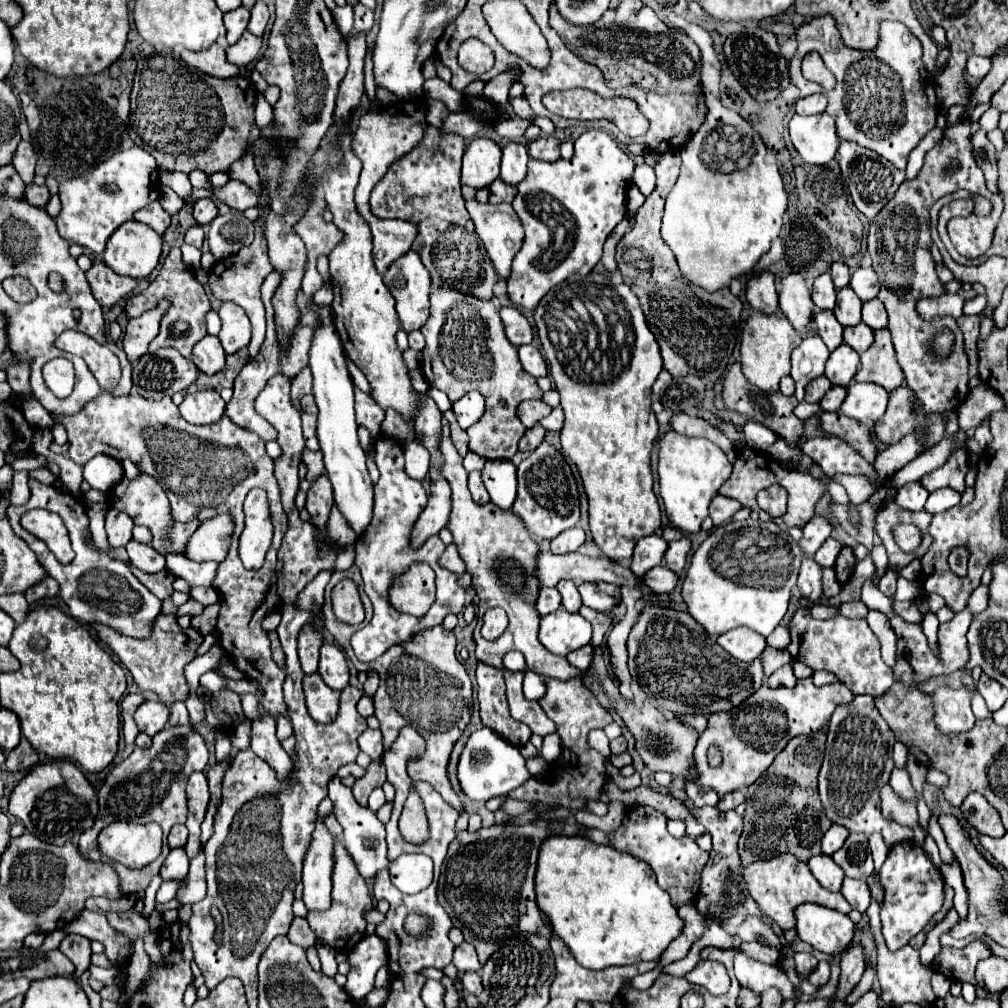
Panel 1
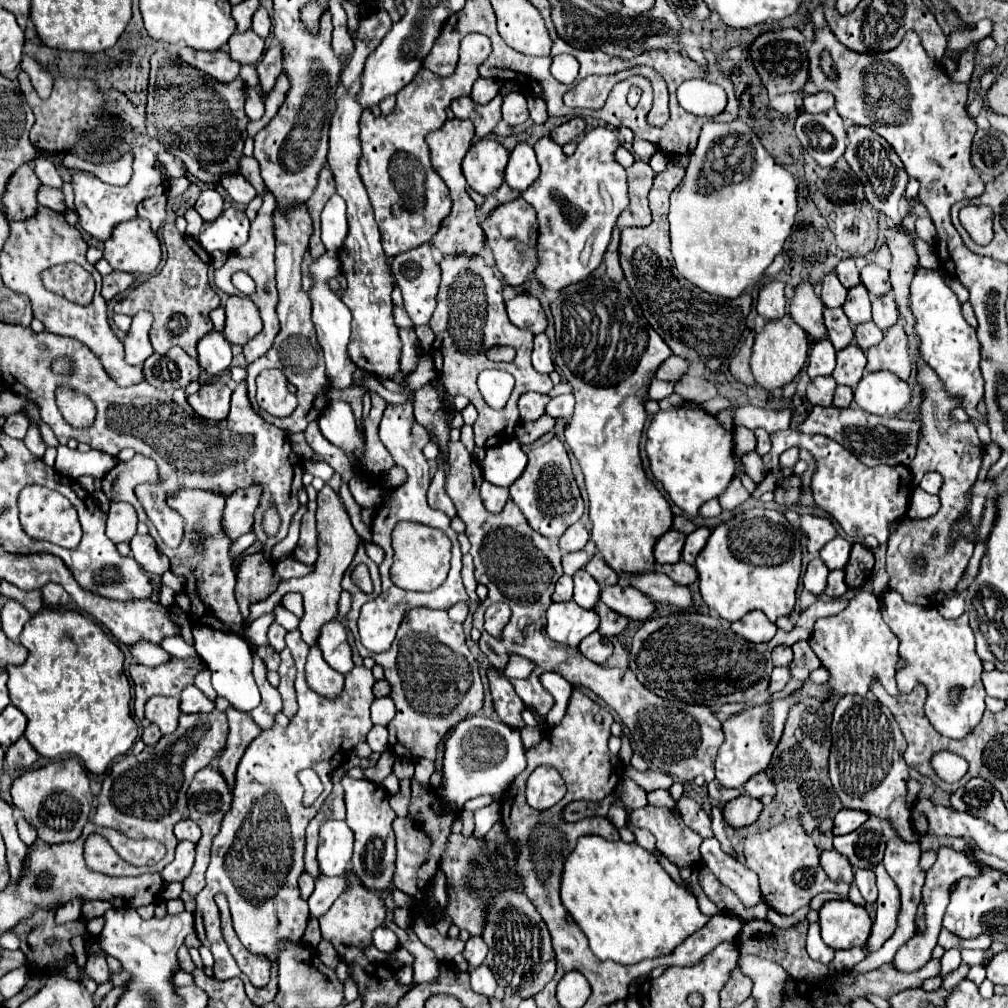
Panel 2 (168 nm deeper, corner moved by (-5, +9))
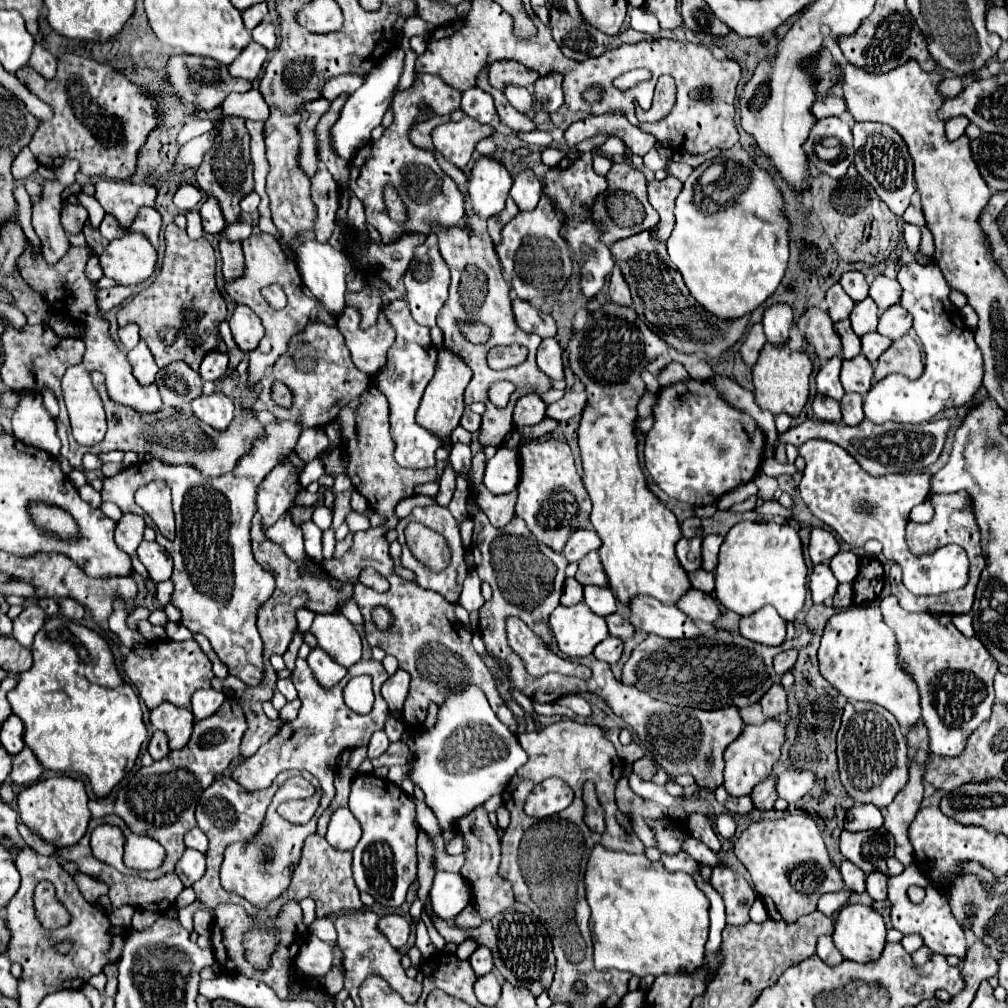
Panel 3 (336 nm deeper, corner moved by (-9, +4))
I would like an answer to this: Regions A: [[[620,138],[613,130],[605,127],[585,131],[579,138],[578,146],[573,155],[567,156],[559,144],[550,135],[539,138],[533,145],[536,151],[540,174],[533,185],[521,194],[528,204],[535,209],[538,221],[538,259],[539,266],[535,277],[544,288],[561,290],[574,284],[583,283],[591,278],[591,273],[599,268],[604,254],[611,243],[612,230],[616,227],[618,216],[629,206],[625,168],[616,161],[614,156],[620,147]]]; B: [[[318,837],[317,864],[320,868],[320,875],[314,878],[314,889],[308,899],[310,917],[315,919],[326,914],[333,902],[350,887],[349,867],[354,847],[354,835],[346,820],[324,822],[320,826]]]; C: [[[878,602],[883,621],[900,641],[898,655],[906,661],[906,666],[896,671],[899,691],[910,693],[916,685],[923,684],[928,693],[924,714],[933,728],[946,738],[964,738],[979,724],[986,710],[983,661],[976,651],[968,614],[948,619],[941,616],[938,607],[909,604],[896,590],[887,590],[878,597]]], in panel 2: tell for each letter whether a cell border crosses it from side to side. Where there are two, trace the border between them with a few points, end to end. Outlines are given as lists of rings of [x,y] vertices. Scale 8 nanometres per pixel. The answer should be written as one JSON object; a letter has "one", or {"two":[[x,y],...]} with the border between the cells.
{"A":"one","B":{"two":[[348,871],[345,870],[336,876],[320,875]]},"C":"one"}

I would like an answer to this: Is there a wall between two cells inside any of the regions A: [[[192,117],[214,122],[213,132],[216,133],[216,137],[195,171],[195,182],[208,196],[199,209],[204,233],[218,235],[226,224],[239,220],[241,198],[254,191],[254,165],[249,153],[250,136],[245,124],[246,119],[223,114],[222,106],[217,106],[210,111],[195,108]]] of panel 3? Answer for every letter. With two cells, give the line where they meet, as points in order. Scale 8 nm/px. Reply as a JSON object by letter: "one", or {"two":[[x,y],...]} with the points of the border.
{"A":{"two":[[208,196],[211,195],[218,201],[220,211],[226,223]]}}

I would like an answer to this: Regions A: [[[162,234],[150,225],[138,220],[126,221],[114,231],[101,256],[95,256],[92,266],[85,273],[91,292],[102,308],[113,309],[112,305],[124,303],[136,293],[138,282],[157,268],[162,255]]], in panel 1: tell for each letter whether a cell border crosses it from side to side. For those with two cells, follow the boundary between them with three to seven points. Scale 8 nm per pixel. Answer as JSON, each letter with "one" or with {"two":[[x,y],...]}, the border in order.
{"A":{"two":[[101,256],[116,272],[138,280]]}}

